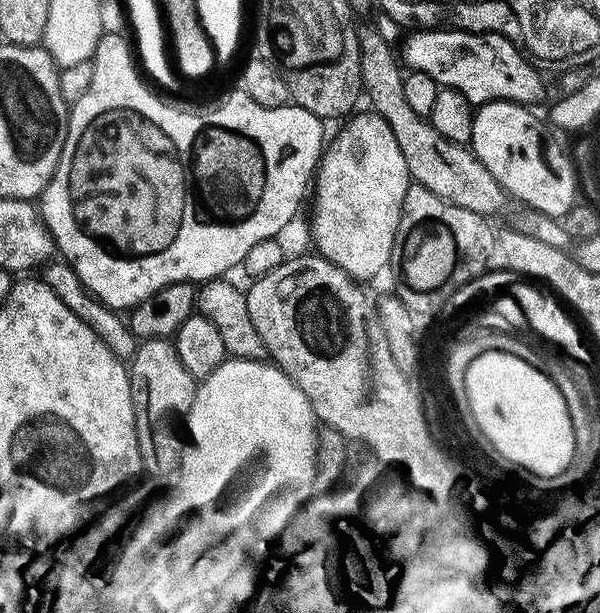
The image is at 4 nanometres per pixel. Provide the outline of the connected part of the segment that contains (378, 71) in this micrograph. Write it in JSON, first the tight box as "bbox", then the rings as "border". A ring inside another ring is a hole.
{"bbox":[358,24,510,219],"border":[[[361,24],[358,43],[363,92],[367,100],[368,97],[372,100],[371,108],[374,112],[386,119],[386,123],[390,123],[390,131],[394,131],[394,139],[398,139],[398,148],[402,151],[402,159],[406,159],[409,178],[415,184],[426,187],[426,191],[434,191],[438,199],[446,199],[446,203],[454,203],[454,207],[466,207],[466,211],[477,213],[479,217],[492,219],[495,213],[502,212],[504,204],[509,204],[510,198],[498,179],[486,171],[471,148],[446,139],[446,135],[438,135],[432,122],[426,117],[420,117],[411,110],[410,103],[406,103],[404,73],[398,64],[397,54],[396,57],[392,54],[387,39],[374,26]]]}

